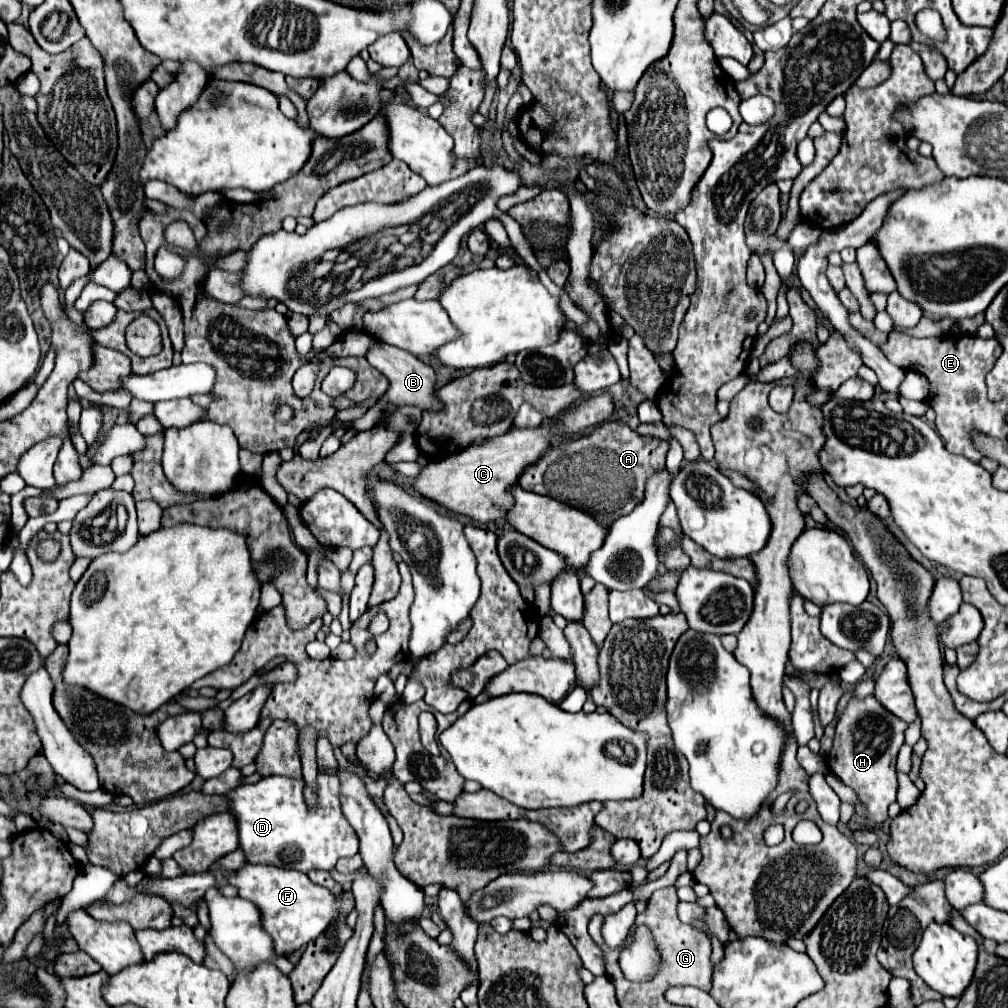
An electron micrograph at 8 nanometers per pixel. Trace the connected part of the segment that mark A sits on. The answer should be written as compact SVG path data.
M606 422L590 436L564 442L554 446L554 450L548 450L546 458L524 470L518 486L580 508L604 526L610 526L616 518L630 514L632 504L642 502L646 480L664 468L666 452L666 440L640 436L622 422Z

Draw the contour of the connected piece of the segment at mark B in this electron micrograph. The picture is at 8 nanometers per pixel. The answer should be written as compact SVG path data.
M374 340L374 344L370 346L370 350L366 352L366 360L376 366L388 380L390 380L390 388L388 392L382 396L375 406L369 409L361 418L351 422L358 431L365 431L372 428L378 420L379 416L384 412L384 406L387 404L410 404L410 406L418 406L422 410L440 410L440 402L434 398L434 370L432 366L428 366L426 362L422 362L420 358L412 356L410 352L404 352L400 348L394 348L390 344L384 344L380 340Z

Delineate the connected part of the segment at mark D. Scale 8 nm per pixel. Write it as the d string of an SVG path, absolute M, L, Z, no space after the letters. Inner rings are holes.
M336 774L318 776L318 810L308 812L302 798L304 780L284 776L268 776L256 784L242 784L226 794L238 824L240 848L246 854L246 864L276 864L308 872L310 868L332 870L344 856L358 852L358 838L340 808L340 782Z

